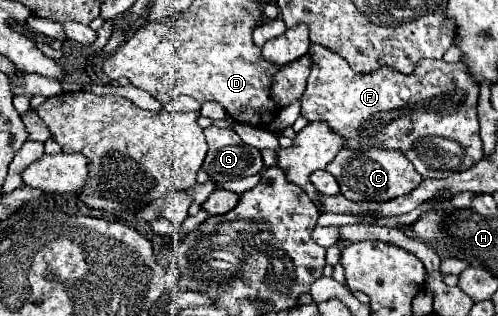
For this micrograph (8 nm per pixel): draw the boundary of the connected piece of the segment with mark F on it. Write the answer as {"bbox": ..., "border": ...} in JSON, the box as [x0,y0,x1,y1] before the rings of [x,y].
{"bbox":[302,44,482,178],"border":[[[312,44],[312,70],[308,76],[308,86],[302,100],[302,116],[310,122],[324,120],[330,128],[338,130],[346,136],[346,146],[350,148],[394,148],[402,150],[406,158],[414,164],[416,172],[422,178],[446,178],[454,172],[464,172],[472,168],[478,160],[482,160],[482,140],[478,134],[478,82],[474,76],[466,72],[466,64],[462,62],[444,62],[444,60],[422,60],[414,70],[424,70],[422,74],[400,74],[390,68],[380,68],[370,76],[356,74],[346,60],[338,54],[328,52],[326,48]]]}

